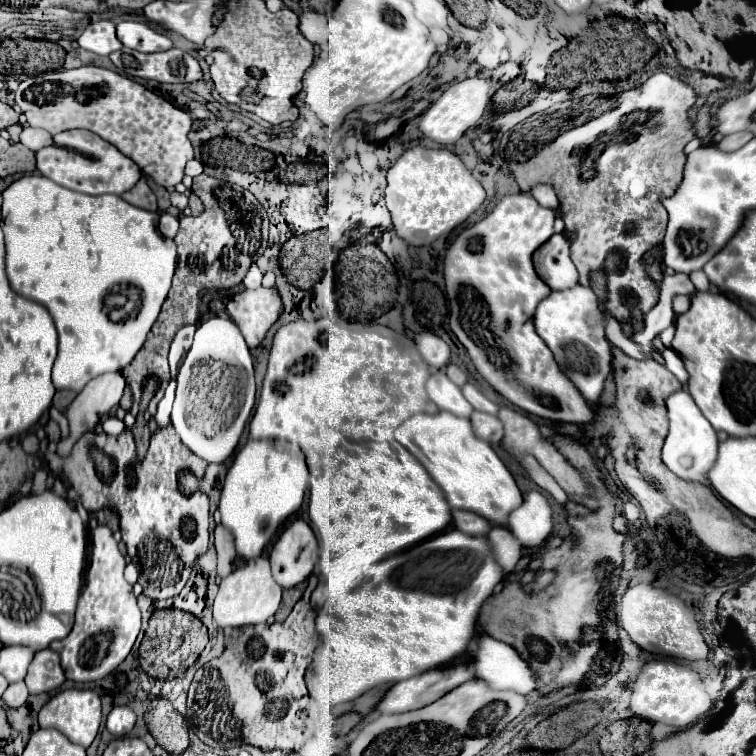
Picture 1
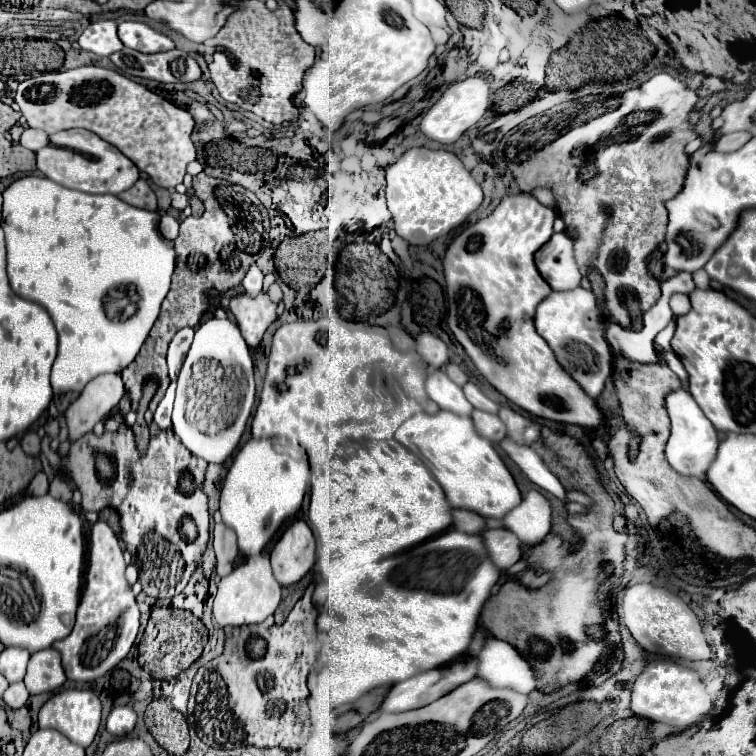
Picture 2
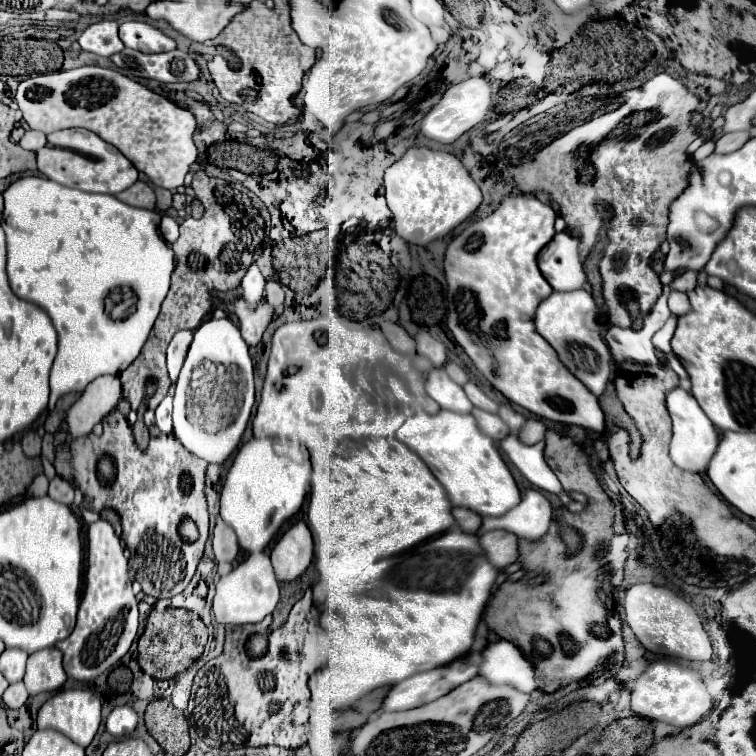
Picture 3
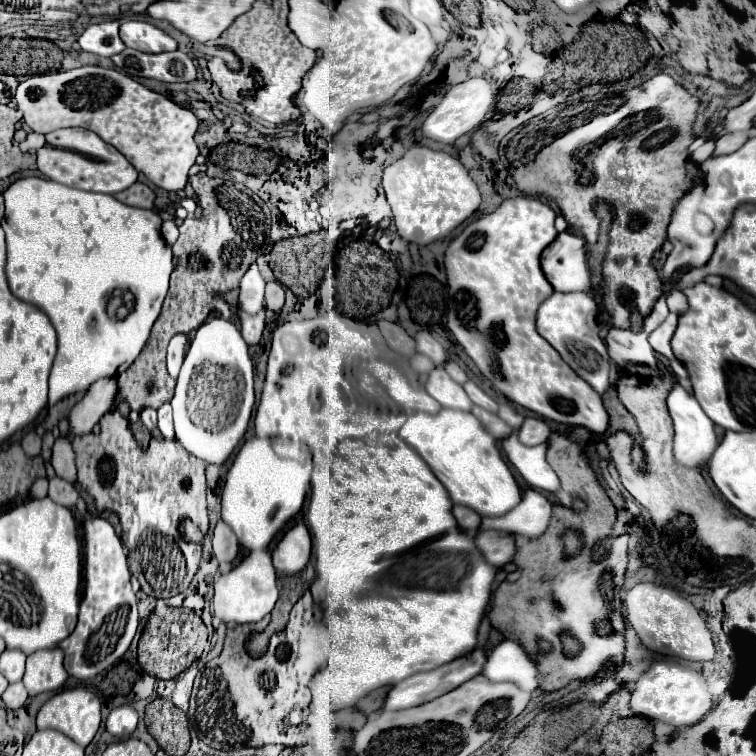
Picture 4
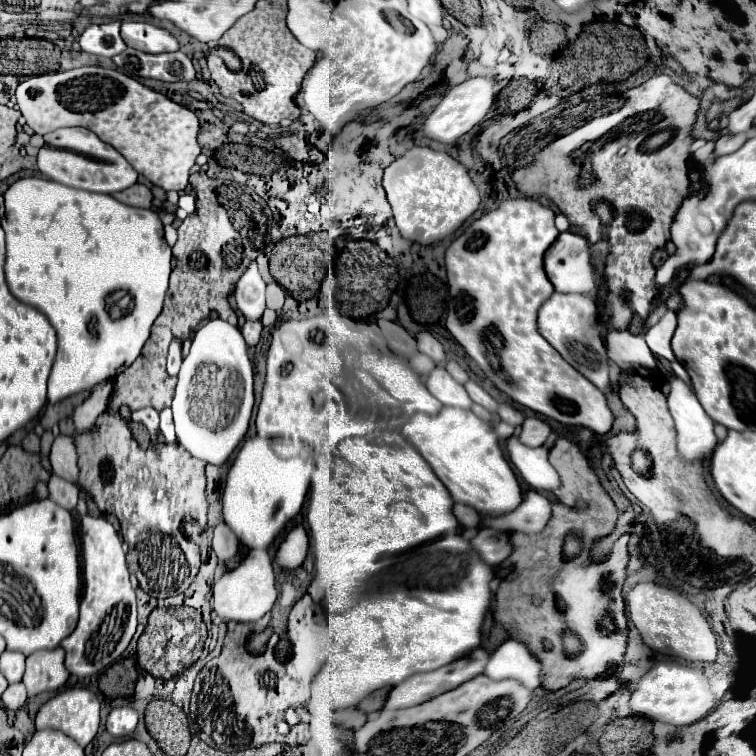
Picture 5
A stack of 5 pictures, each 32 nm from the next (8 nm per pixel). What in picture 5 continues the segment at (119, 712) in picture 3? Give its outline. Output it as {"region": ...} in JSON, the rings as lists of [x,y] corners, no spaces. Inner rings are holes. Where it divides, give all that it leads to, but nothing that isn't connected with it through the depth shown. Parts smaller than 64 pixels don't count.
{"region":[[[132,706],[114,708],[106,720],[106,730],[114,738],[126,738],[136,730],[138,724],[138,712]]]}

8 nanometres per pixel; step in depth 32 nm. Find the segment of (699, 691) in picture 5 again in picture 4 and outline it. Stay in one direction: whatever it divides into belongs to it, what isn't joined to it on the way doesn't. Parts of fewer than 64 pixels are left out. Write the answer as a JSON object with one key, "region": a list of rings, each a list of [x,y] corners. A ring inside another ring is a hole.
{"region":[[[676,660],[654,662],[636,682],[636,690],[632,692],[632,700],[630,700],[630,708],[636,716],[660,720],[672,726],[692,726],[700,722],[712,710],[712,706],[714,706],[714,696],[708,690],[708,682],[704,674]]]}

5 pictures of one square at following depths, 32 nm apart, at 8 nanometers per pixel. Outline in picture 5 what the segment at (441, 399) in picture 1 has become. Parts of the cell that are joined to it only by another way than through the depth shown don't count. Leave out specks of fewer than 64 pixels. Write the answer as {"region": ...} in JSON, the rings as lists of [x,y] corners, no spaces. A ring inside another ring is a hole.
{"region":[[[436,366],[428,378],[426,378],[428,390],[444,404],[444,406],[458,406],[458,408],[470,408],[472,400],[468,398],[468,392],[460,382],[456,382],[444,366]]]}

